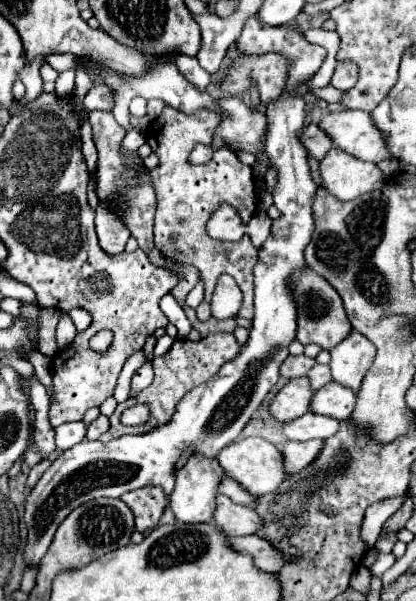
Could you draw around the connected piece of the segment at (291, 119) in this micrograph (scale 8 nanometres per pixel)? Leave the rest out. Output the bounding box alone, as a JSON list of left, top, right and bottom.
[23,16,327,566]

